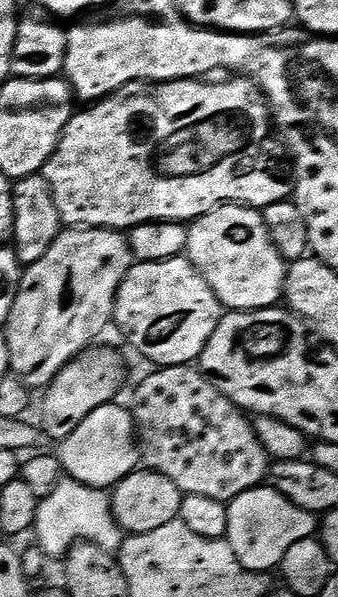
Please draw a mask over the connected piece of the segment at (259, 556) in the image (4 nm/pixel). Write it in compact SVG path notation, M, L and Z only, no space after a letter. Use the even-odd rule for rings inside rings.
M260 486L233 498L227 504L229 526L225 539L233 546L233 554L237 554L237 562L250 572L271 574L283 563L285 554L297 542L310 540L317 532L316 513L305 510L289 498L285 498L277 489Z

